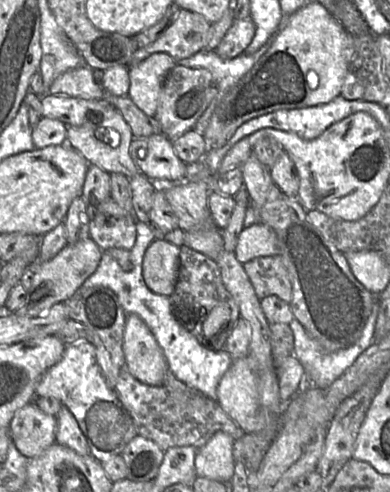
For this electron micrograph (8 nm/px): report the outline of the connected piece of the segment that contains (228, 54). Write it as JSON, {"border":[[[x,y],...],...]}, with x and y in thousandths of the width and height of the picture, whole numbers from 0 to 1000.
{"border":[[[641,35],[603,41],[551,100],[569,120],[595,120],[623,110],[654,71],[656,55]]]}

